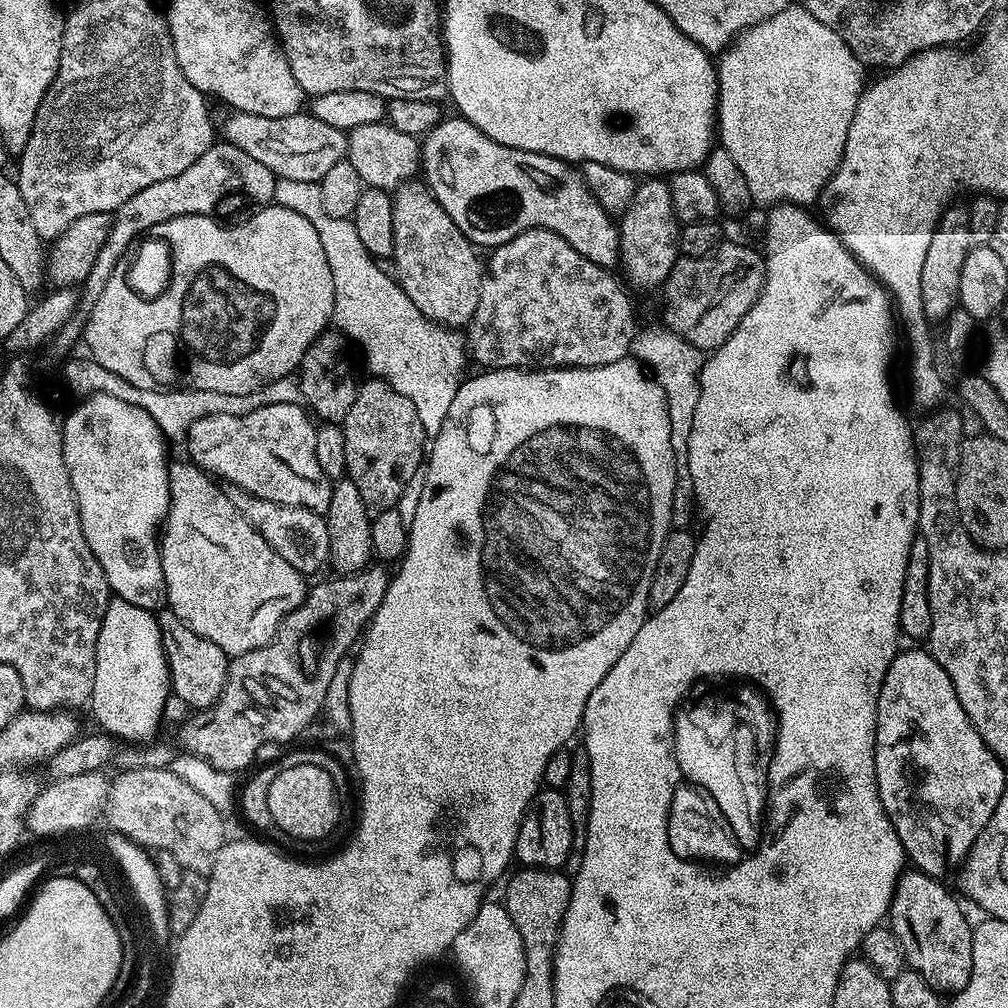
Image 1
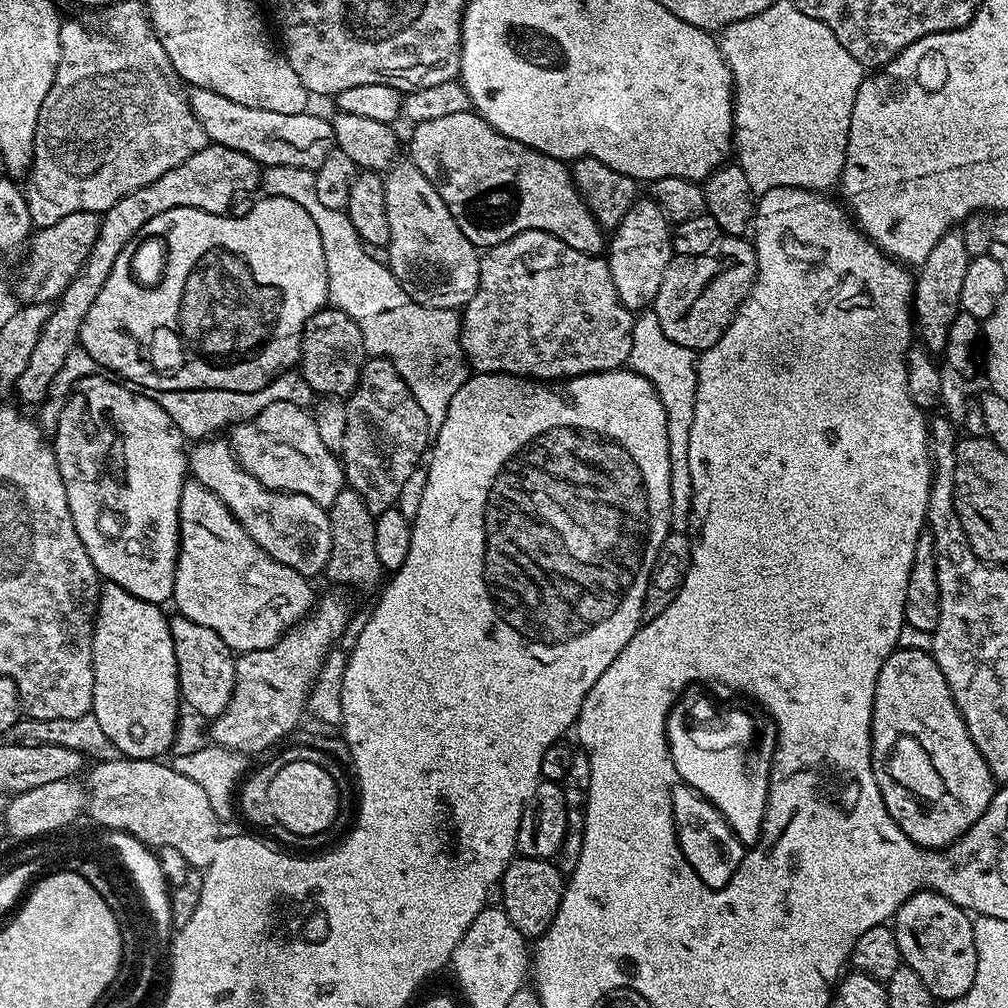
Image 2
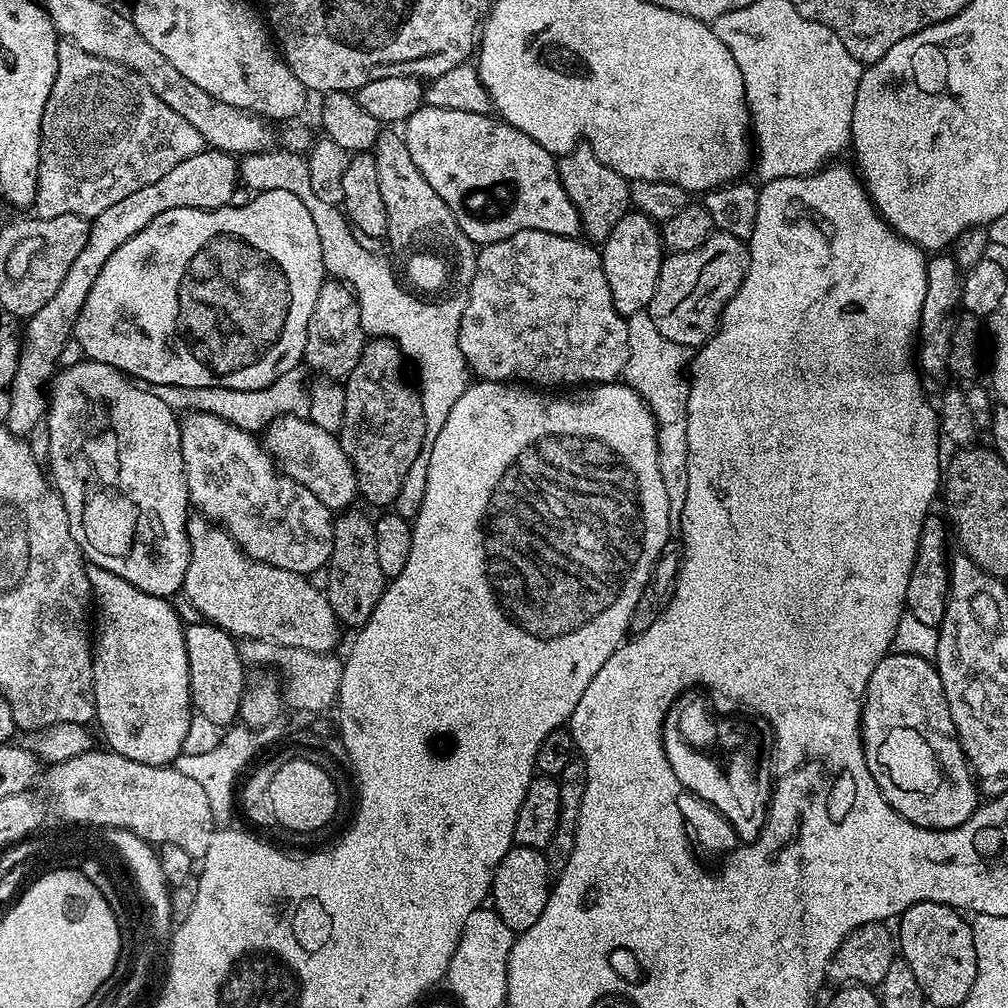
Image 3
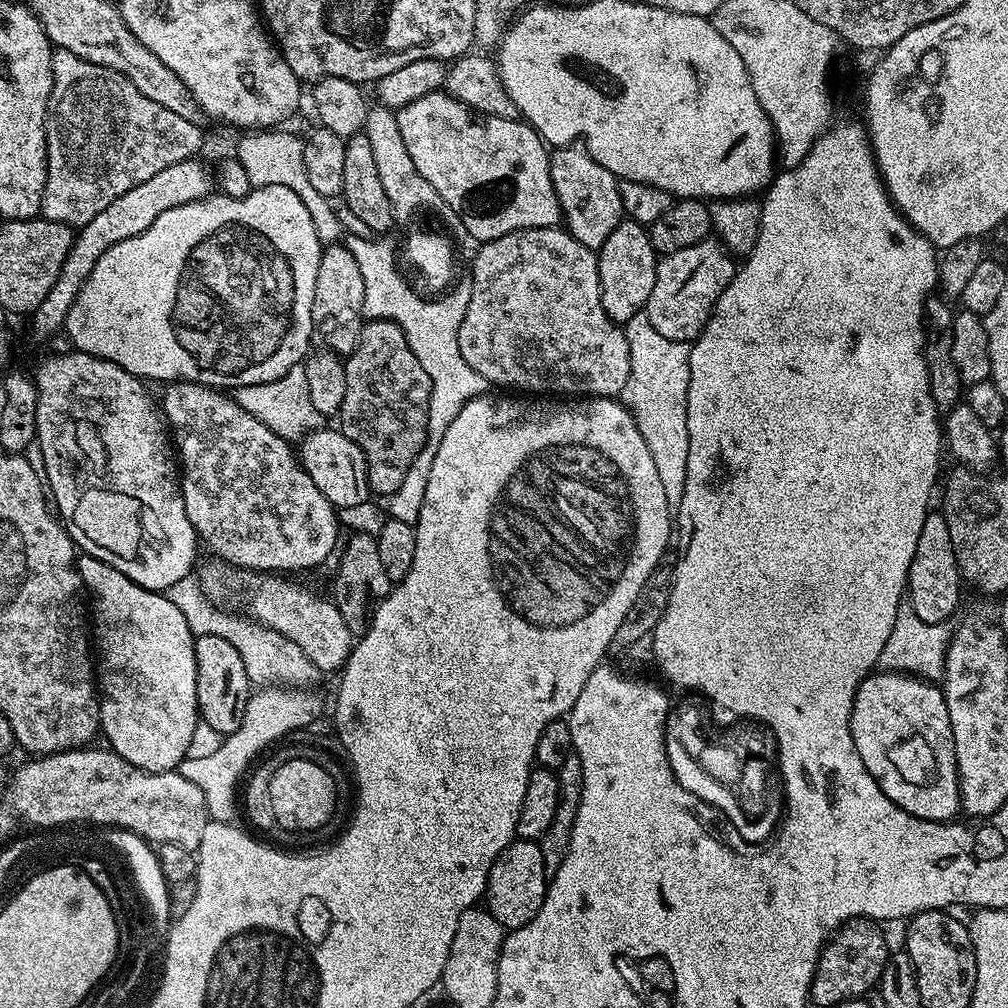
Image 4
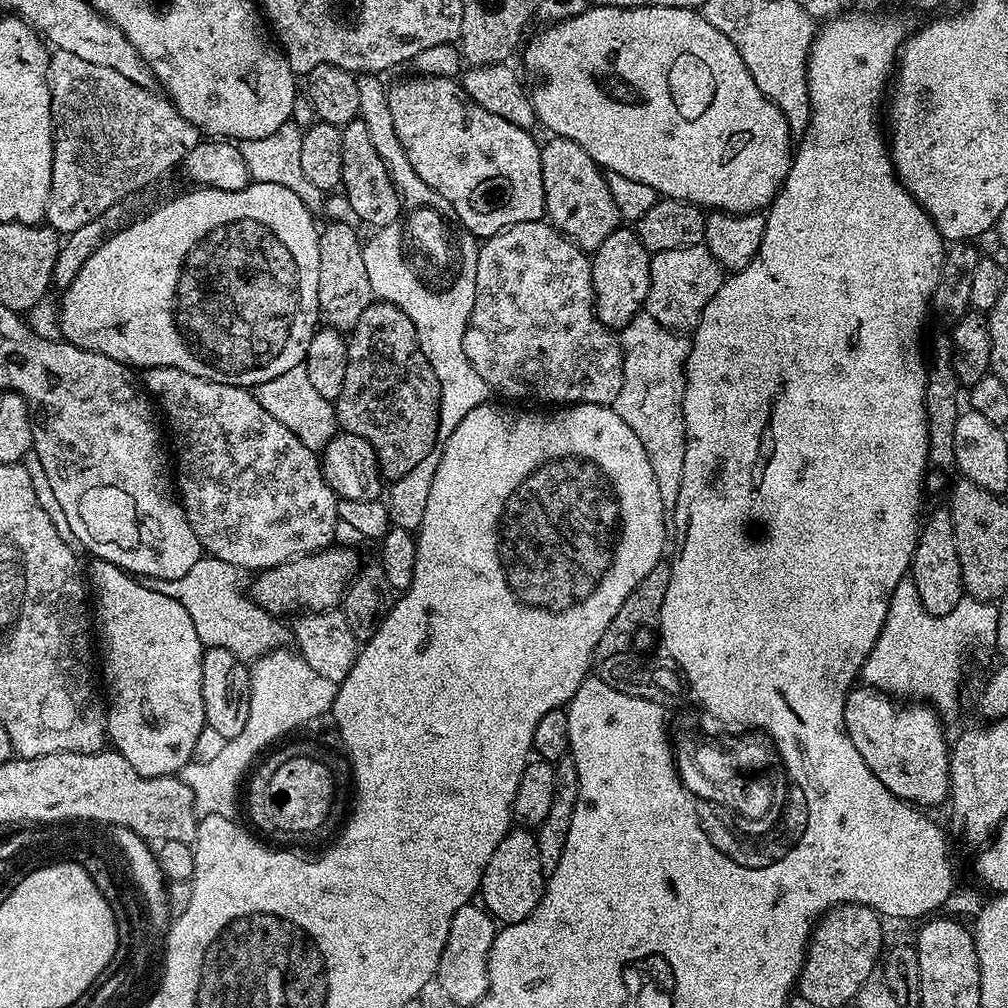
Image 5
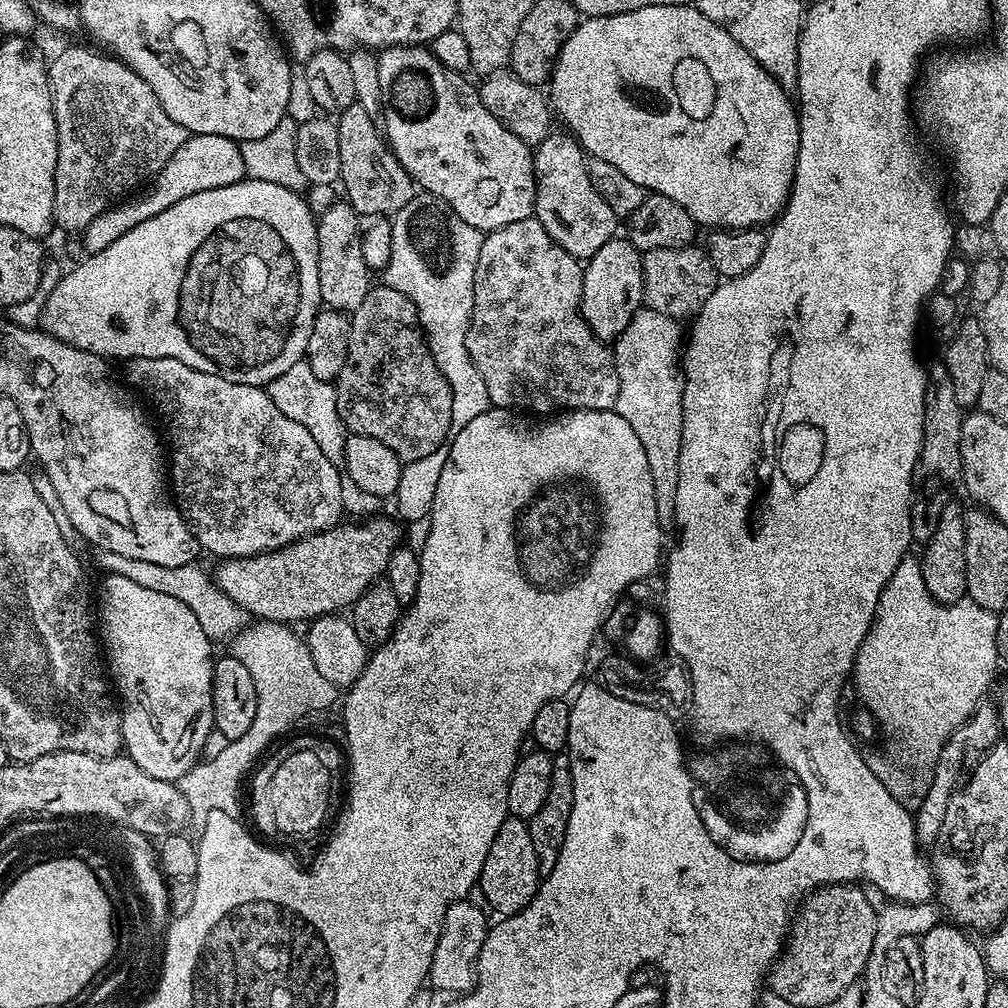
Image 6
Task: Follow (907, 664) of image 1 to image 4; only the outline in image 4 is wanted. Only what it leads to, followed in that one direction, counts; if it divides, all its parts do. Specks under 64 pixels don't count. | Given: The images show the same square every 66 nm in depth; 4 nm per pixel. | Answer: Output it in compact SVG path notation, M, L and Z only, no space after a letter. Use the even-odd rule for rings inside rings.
M873 671L864 677L856 691L850 714L850 734L866 770L870 770L890 802L920 820L952 822L957 819L961 811L960 775L956 765L950 710L946 710L944 689L939 683L923 680L911 672Z

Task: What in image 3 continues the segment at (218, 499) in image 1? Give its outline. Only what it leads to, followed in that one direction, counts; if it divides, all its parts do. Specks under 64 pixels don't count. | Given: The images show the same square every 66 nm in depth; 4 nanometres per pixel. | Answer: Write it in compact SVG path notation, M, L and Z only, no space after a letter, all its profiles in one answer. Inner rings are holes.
M189 515L188 538L190 558L186 566L186 578L182 596L187 603L196 607L197 613L207 623L216 624L237 638L245 640L268 640L281 644L283 648L301 648L307 652L328 654L340 640L342 625L330 606L327 595L311 584L307 575L291 572L266 562L249 560L248 555L236 545L229 532L217 526L206 516Z

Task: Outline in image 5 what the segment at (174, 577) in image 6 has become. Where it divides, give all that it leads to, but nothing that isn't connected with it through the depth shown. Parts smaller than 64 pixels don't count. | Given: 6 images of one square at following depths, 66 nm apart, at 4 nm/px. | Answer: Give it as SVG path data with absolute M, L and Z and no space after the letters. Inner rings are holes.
M208 556L194 562L182 578L173 580L151 581L151 588L166 594L166 598L174 598L174 602L182 602L186 614L190 614L190 622L198 630L198 638L205 648L221 648L230 650L230 654L240 657L245 662L255 662L260 656L275 648L285 647L290 640L290 628L283 619L277 618L264 608L257 606L251 595L240 593L236 585L238 569L230 562L222 562L218 558Z

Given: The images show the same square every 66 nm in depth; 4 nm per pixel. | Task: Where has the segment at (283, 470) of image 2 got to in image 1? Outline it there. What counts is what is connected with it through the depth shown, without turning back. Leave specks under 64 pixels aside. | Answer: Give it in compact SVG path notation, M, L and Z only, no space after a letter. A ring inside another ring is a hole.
M267 404L250 414L214 414L198 418L198 422L188 428L187 455L191 463L205 472L217 477L225 476L234 487L240 488L236 490L241 493L324 514L330 506L333 481L329 480L322 466L318 466L318 454L314 454L316 429L313 417L298 404Z

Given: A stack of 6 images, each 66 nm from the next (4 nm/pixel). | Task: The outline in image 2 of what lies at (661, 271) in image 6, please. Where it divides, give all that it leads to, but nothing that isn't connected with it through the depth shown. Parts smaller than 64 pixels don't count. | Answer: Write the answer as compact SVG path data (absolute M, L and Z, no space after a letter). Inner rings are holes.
M724 236L706 254L676 256L662 274L654 311L666 338L693 350L714 346L730 326L734 314L756 283L756 250L753 241L739 236Z

